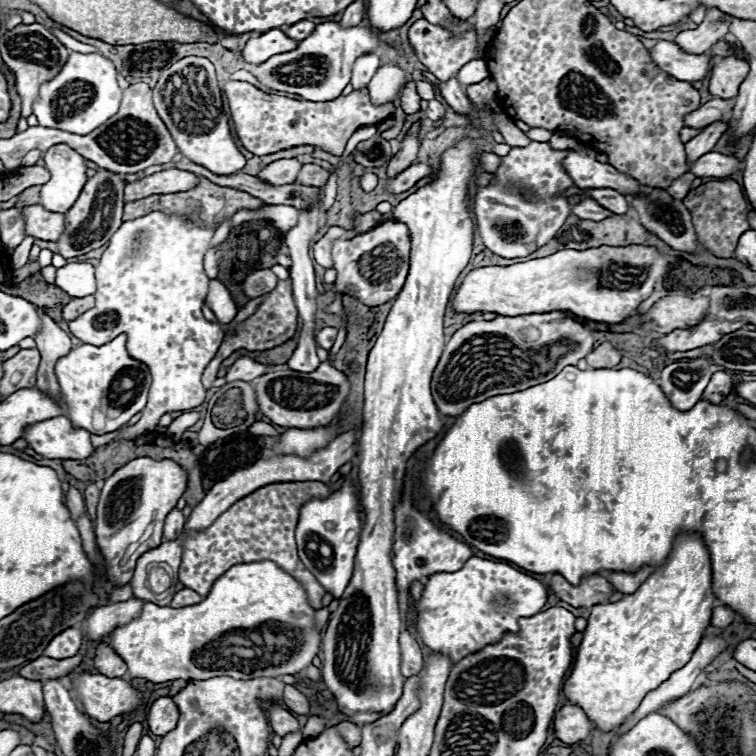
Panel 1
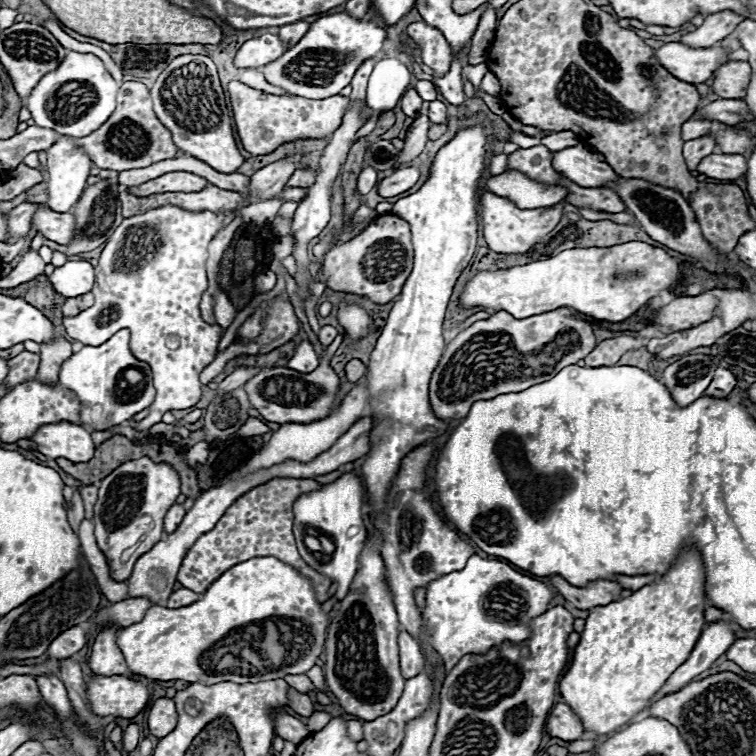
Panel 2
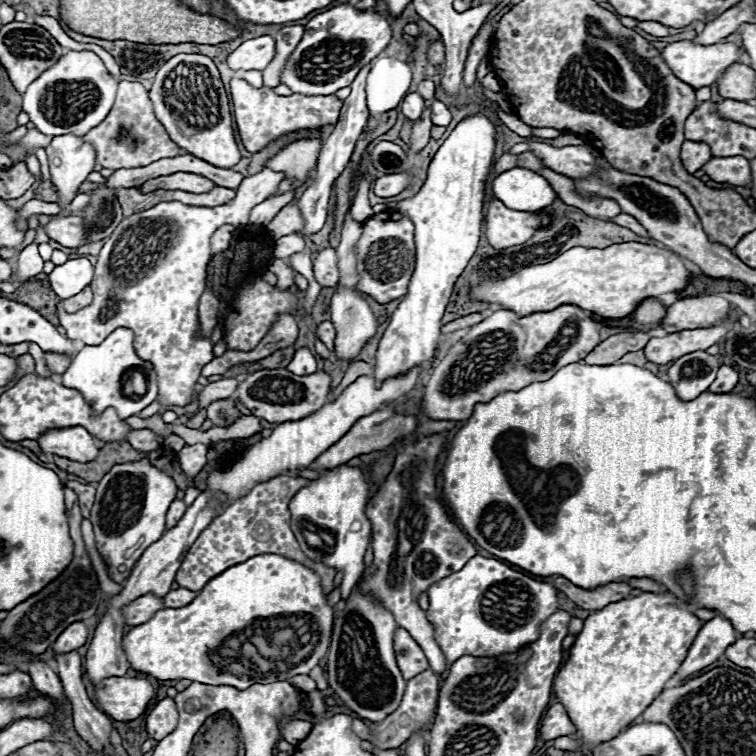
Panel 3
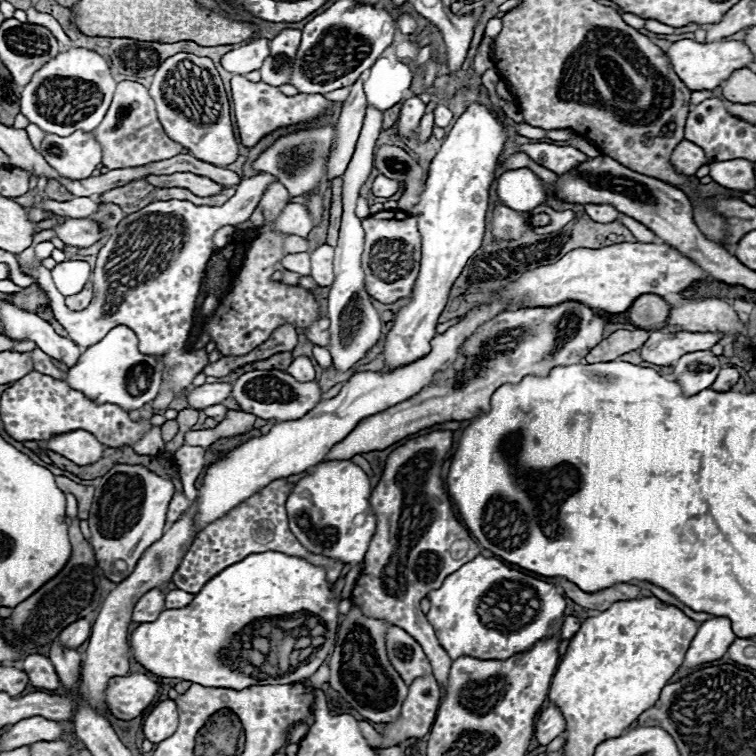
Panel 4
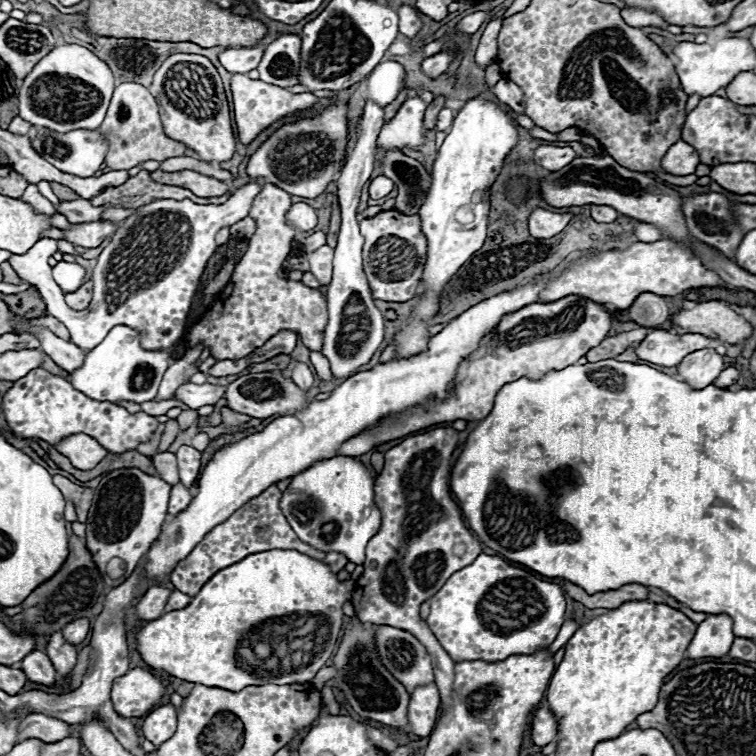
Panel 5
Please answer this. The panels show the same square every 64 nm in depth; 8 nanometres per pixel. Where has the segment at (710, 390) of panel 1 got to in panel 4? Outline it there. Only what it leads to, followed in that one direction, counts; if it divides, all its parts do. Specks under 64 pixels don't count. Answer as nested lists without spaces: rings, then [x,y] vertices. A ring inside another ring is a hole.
[[[722,368],[722,372],[718,374],[716,382],[712,384],[712,388],[716,392],[726,392],[726,390],[730,390],[738,382],[738,378],[740,378],[740,374],[738,374],[736,368]]]

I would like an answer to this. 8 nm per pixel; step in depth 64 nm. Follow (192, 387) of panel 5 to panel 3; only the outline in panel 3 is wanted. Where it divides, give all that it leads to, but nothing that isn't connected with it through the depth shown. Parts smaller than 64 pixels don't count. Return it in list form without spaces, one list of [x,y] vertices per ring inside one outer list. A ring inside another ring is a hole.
[[[226,378],[226,380],[212,382],[212,384],[204,386],[204,388],[196,394],[196,400],[198,400],[200,408],[206,408],[210,402],[228,398],[228,396],[236,390],[236,386],[238,386],[238,378]]]

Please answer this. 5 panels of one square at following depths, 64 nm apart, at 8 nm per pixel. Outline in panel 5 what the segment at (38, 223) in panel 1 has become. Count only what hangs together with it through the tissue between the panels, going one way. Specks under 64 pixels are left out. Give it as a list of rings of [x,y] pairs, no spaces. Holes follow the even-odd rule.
[[[84,222],[84,224],[76,224],[70,230],[64,230],[66,238],[76,244],[76,246],[84,246],[84,248],[96,248],[100,246],[106,238],[112,238],[114,232],[118,230],[120,224],[114,222]]]

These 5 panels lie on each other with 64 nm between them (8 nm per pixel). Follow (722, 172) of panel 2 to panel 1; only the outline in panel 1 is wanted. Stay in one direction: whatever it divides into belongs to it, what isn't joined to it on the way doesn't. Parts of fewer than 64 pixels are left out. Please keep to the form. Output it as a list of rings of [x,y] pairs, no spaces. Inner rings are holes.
[[[710,152],[706,156],[700,156],[690,166],[692,174],[712,176],[712,178],[730,178],[738,170],[742,170],[742,162],[736,156],[726,156],[720,152]]]

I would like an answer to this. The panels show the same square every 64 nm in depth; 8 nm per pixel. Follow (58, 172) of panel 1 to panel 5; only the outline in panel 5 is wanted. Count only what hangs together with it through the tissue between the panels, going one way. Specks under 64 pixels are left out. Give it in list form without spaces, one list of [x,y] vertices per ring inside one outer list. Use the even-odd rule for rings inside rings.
[[[38,128],[36,138],[30,140],[32,148],[50,164],[54,164],[58,170],[66,172],[66,174],[74,174],[80,178],[88,178],[94,176],[108,152],[108,142],[104,140],[104,136],[100,134],[100,130],[84,130],[84,128],[76,128],[70,132],[54,132],[50,128]]]

